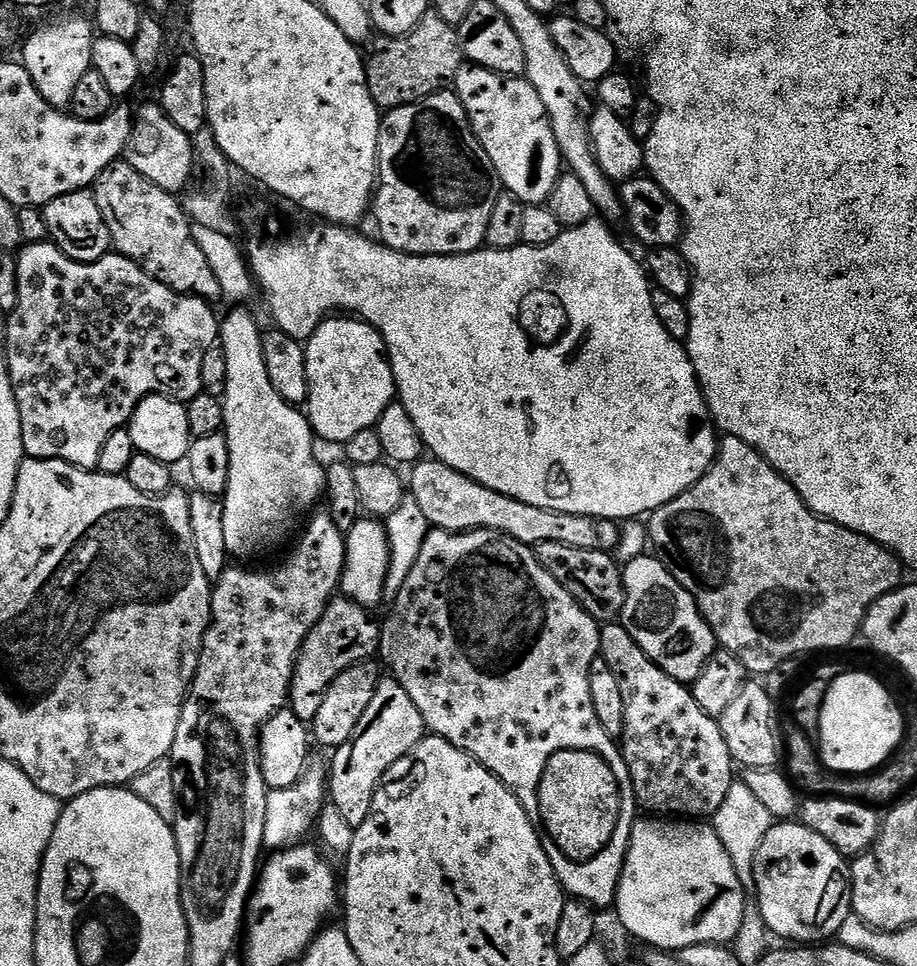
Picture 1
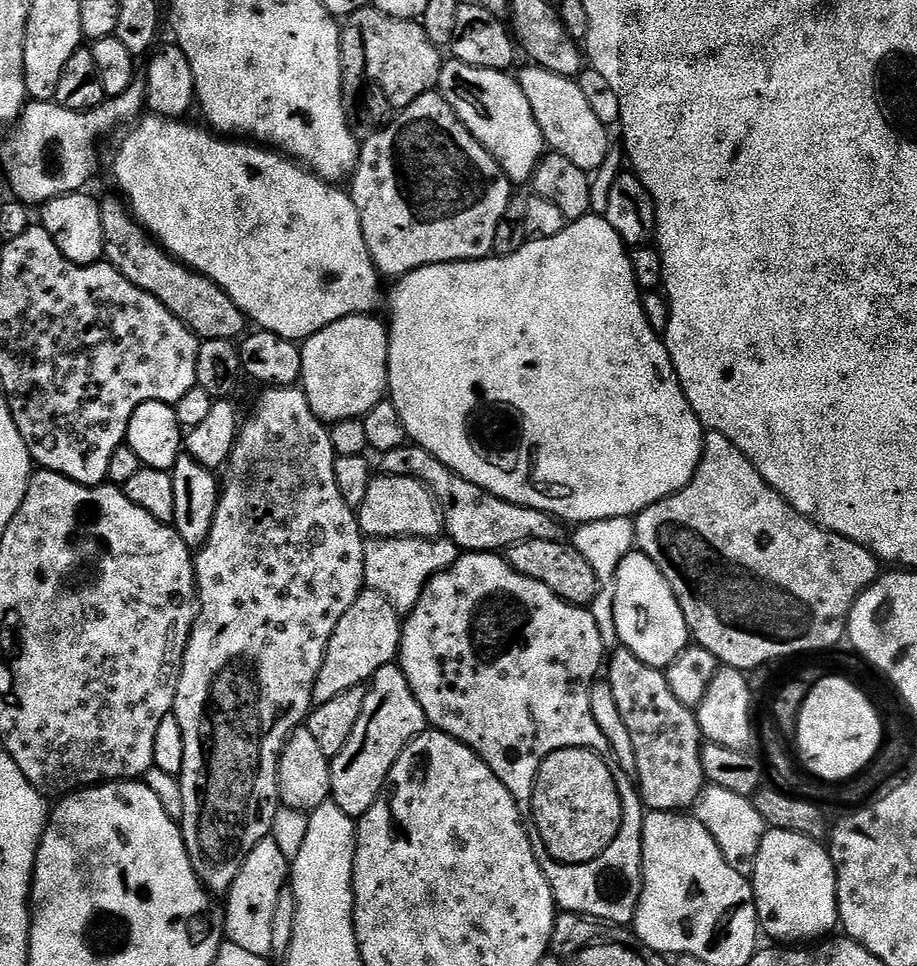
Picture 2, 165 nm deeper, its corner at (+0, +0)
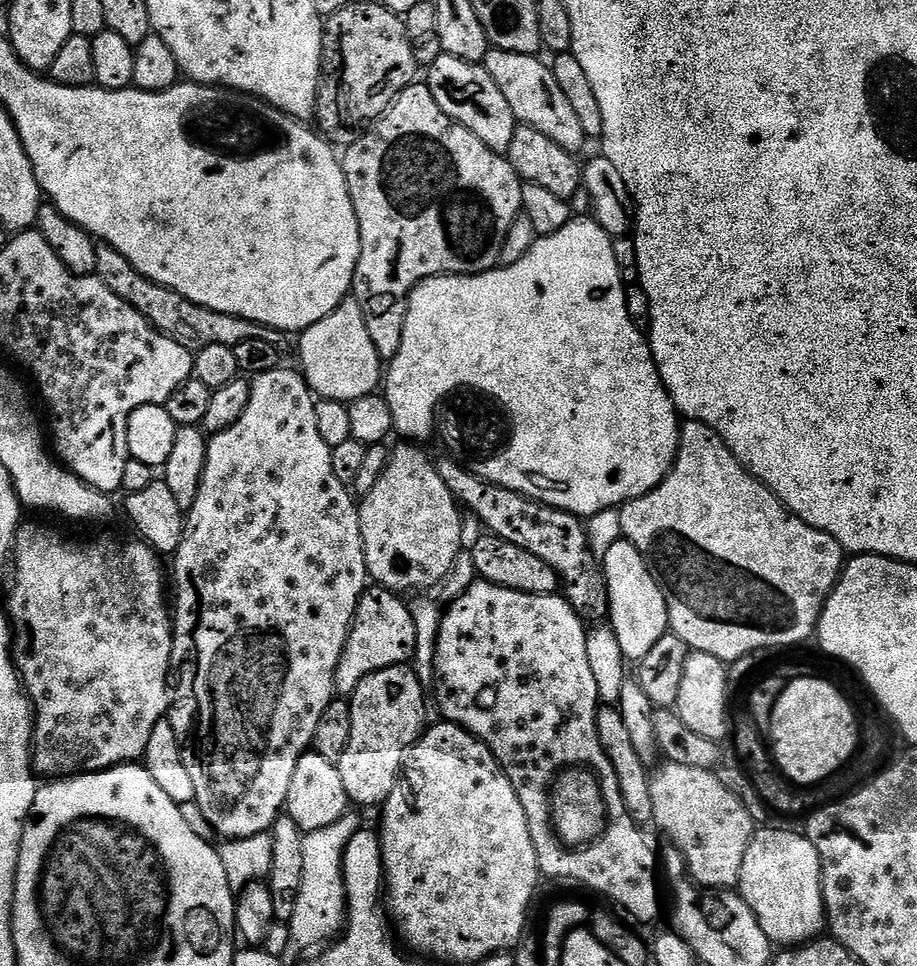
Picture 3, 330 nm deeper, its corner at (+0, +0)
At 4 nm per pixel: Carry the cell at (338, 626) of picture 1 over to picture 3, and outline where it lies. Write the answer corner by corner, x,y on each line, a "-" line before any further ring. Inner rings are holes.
379,586
369,587
362,594
342,658
338,658
336,690
341,697
351,697
370,674
399,664
407,665
411,661
416,652
416,627
411,607
400,600
403,599
397,593

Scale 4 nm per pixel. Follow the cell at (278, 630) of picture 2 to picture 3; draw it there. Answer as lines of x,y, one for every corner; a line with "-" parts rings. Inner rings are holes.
287,366
255,377
251,385
250,402
242,418
234,422
234,426
215,433
209,439
198,498
194,506
187,509
182,546
178,546
174,557
176,596
174,592
172,658
178,665
178,672
180,668
180,685
177,688
175,685
170,700
170,719
180,747
180,757
194,781
195,802
201,807
215,835
225,841
267,833
272,823
285,811
294,766
298,766
298,758
312,748
314,730
318,730
318,722
322,714
326,714
326,706
330,706
337,695
338,658
342,658
348,632
356,619
358,602
370,584
360,529
360,509
349,485
338,482
338,477
334,475
334,466
330,462
332,448
322,442
322,433
318,431
317,397
303,375
296,370
291,372

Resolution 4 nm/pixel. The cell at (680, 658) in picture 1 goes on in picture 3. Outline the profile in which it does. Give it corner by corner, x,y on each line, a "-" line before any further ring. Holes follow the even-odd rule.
621,538
614,542
614,546
611,546
602,558
602,567
604,579
608,581
608,614
611,630
618,638
625,661
639,662
646,658
646,654
650,654
650,649
658,643
658,638
662,638
670,630
668,599
665,598
664,589
660,587
654,574
648,569
642,554
628,540

